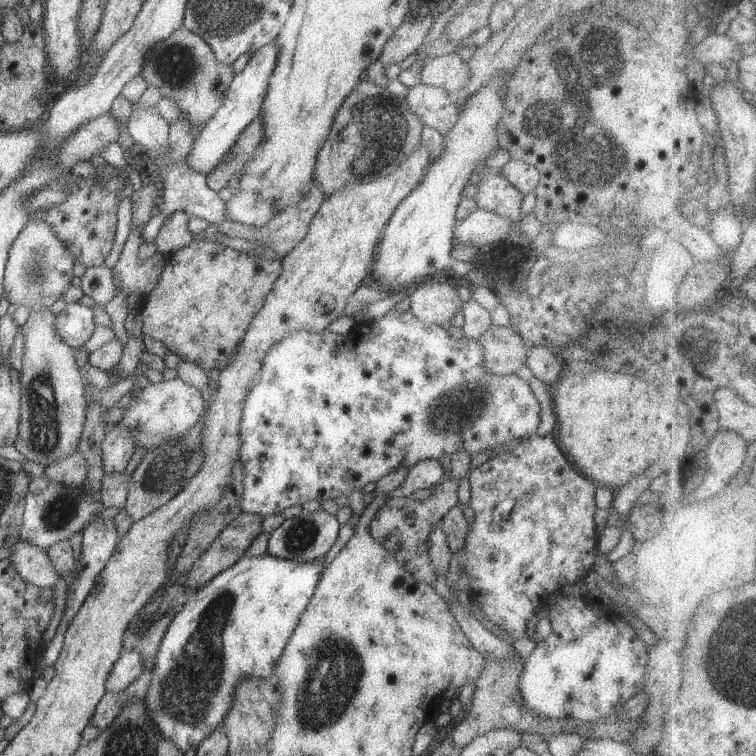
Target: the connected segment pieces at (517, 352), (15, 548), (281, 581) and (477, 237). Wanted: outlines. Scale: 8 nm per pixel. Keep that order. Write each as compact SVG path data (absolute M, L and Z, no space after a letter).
M494 324L478 338L478 344L484 352L484 370L498 376L514 375L526 365L531 349L512 327Z
M22 540L15 542L9 549L10 556L7 559L20 578L40 588L54 588L60 576L48 556L47 549Z
M270 554L244 556L192 594L170 621L155 656L152 678L143 698L147 716L155 729L183 753L197 746L225 723L225 716L235 701L235 690L246 677L272 680L284 647L300 617L307 610L320 580L323 563L316 559L299 563Z
M478 208L470 213L460 224L455 226L453 242L480 246L506 239L510 234L510 220L502 216Z

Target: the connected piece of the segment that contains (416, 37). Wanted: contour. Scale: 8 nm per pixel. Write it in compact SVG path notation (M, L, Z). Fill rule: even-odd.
M425 16L422 20L410 18L408 24L405 20L388 39L388 42L385 42L379 61L383 65L399 65L407 56L422 47L422 42L424 42L430 26L432 26L432 18Z

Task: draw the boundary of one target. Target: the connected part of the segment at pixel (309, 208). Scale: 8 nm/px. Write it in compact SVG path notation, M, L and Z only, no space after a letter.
M314 180L311 193L306 199L301 201L300 204L295 204L294 207L286 207L280 213L276 213L276 216L272 216L262 228L258 229L252 225L243 225L226 220L217 224L217 233L230 238L246 238L249 241L259 241L265 245L267 253L270 251L276 252L280 258L284 258L303 238L306 238L309 224L324 200L324 193Z

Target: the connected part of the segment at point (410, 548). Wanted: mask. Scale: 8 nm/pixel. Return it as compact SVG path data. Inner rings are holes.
M450 476L436 488L434 494L427 500L420 501L414 497L386 498L370 525L371 535L376 542L393 554L406 572L416 580L432 586L436 582L437 574L429 557L429 538L432 531L436 527L440 527L440 522L448 511L460 504L457 495L458 485L458 482Z

